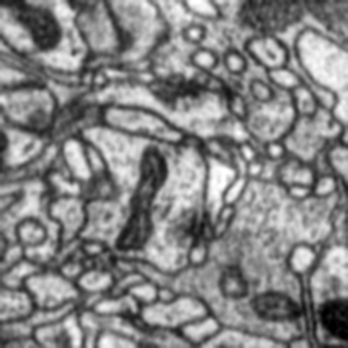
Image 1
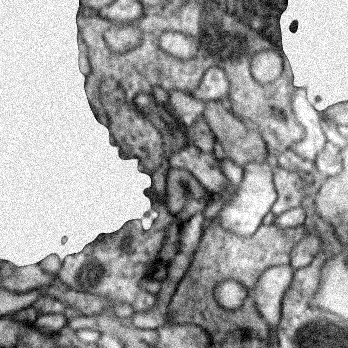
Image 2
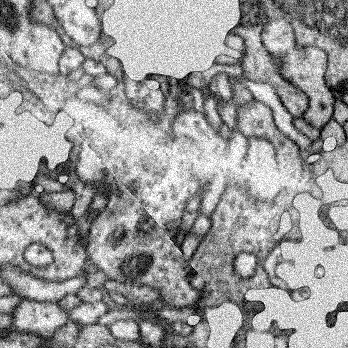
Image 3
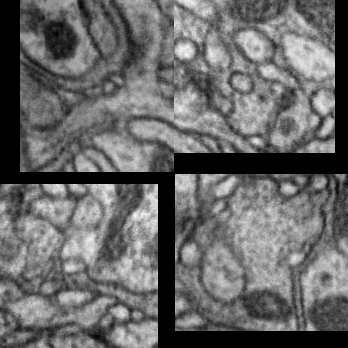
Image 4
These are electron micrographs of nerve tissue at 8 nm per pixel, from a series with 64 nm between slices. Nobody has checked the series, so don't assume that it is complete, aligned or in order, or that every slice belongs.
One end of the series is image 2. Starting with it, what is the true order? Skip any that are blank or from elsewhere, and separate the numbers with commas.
2, 3, 1, 4

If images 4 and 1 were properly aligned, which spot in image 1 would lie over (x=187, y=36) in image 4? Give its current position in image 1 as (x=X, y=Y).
(x=208, y=45)

